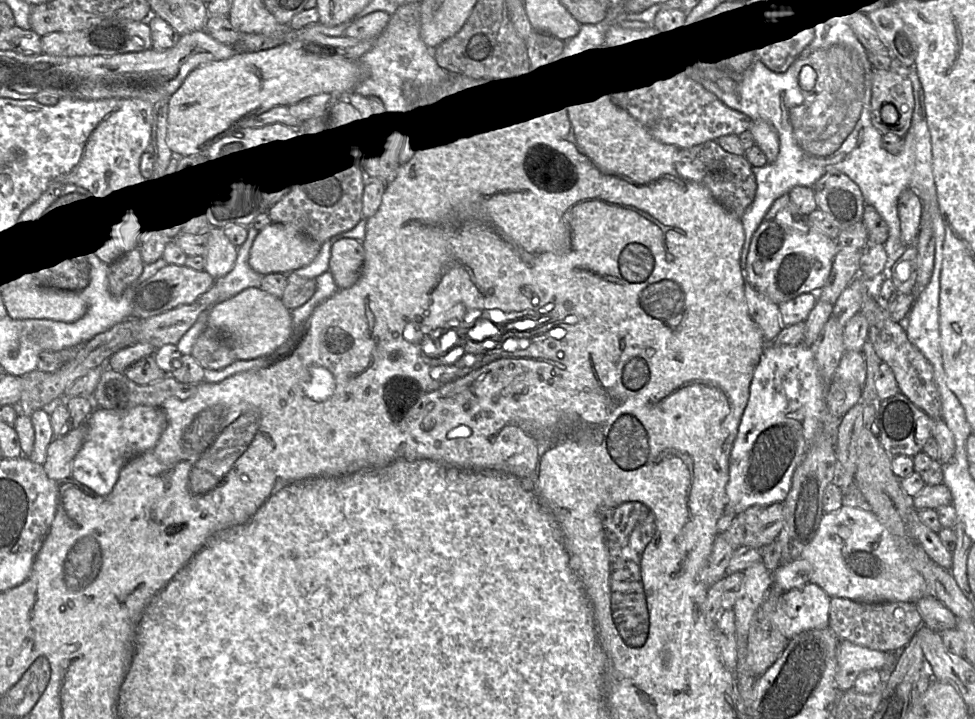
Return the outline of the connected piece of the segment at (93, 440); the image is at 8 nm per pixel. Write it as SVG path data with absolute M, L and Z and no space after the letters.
M158 406L97 408L87 418L86 423L86 437L73 460L71 478L98 495L106 495L112 491L122 468L135 457L153 448L159 441L166 427L166 415Z

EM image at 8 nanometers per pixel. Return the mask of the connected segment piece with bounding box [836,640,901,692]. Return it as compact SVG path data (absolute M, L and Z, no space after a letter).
M839 640L836 682L841 692L852 689L856 678L866 670L894 670L901 650L882 652Z

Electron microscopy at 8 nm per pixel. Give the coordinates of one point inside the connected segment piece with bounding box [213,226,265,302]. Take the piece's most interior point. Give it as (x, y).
(241, 276)

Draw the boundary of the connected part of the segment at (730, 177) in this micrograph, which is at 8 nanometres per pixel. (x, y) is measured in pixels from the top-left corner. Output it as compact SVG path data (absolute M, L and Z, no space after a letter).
M707 141L689 148L678 149L674 167L682 178L704 185L714 199L728 211L741 218L754 200L756 179L752 165L745 155L725 151L716 141Z

